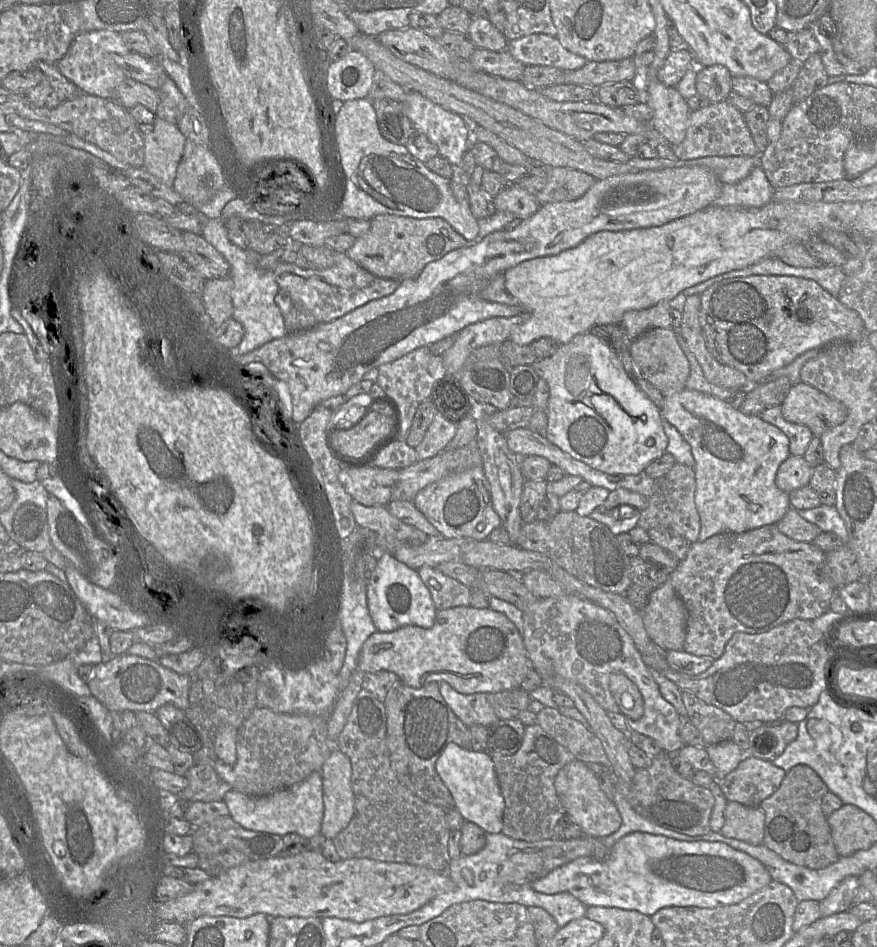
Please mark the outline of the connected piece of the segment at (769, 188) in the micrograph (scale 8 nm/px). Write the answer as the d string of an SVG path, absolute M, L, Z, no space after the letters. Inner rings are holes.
M761 166L735 184L723 184L719 197L711 204L719 207L760 208L772 201L774 187Z

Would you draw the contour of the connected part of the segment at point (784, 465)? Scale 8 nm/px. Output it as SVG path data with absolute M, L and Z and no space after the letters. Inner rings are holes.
M789 455L779 466L775 483L786 493L809 485L813 468L803 456Z

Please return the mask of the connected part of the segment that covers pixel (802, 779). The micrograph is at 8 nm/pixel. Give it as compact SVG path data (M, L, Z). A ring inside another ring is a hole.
M805 764L792 767L779 788L759 805L765 813L763 844L784 860L811 869L822 869L835 863L840 856L832 839L828 817L821 808L828 791L811 767Z

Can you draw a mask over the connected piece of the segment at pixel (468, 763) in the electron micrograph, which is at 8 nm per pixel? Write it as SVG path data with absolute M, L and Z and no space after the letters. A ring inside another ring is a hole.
M449 743L436 761L435 768L454 799L454 807L466 822L478 825L489 834L502 833L505 801L494 762L486 752L466 750L455 743Z

